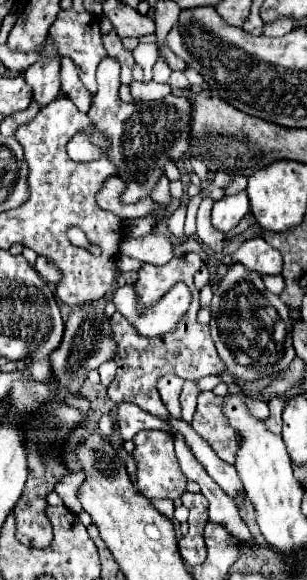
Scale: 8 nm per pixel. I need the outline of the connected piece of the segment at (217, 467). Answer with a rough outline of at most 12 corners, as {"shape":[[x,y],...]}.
{"shape":[[170,417],[170,427],[186,437],[206,473],[234,501],[244,495],[238,471],[226,465],[186,421]]}

